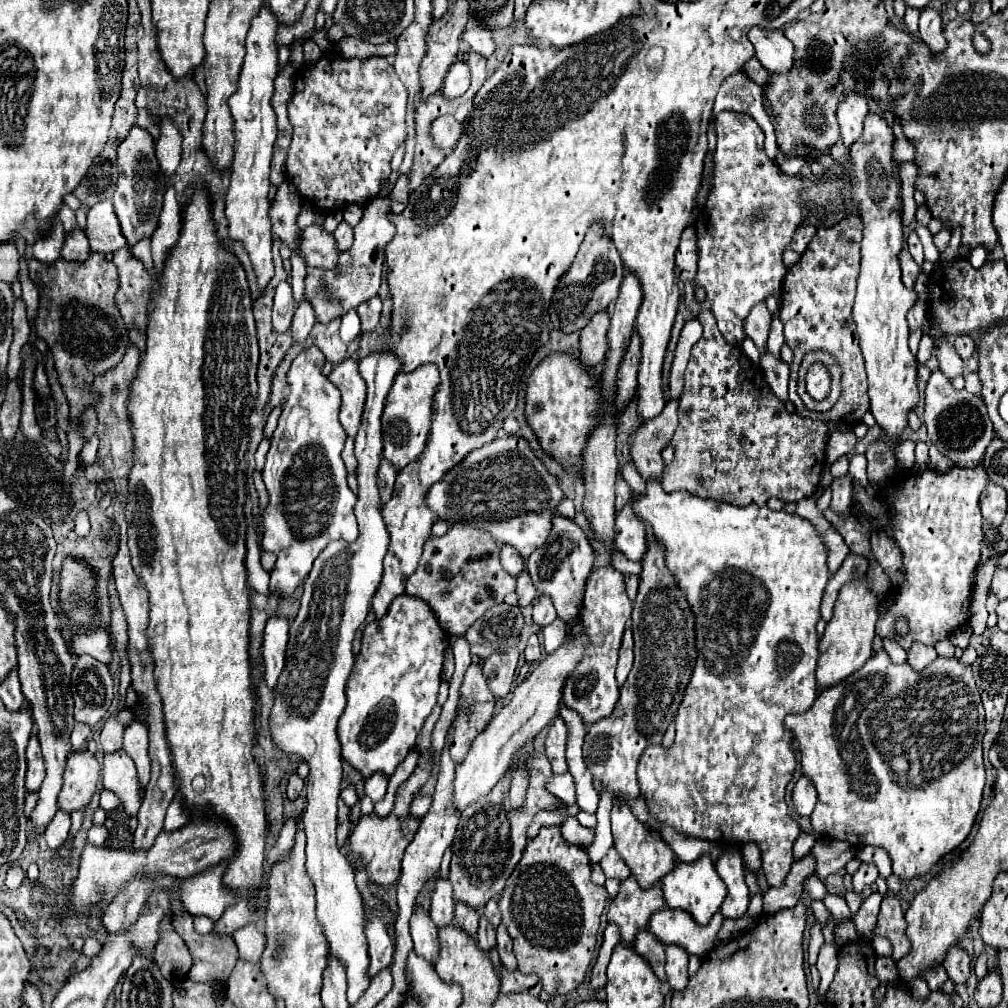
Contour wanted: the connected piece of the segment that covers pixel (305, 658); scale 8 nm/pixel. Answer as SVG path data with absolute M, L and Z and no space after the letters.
M377 351L369 353L365 359L359 363L359 371L367 383L367 403L363 411L363 421L361 429L355 439L355 457L359 461L357 469L357 481L359 481L359 499L355 505L355 517L359 523L359 537L355 543L345 543L345 541L333 541L329 547L315 559L313 569L309 577L303 583L303 597L301 597L301 607L295 617L295 621L289 627L289 645L287 645L287 659L285 667L279 675L277 681L277 691L275 701L271 707L271 717L269 717L269 729L271 729L271 739L277 749L283 753L297 753L307 765L309 765L309 777L307 777L307 803L303 809L303 831L307 835L307 863L305 871L309 879L313 881L315 893L317 893L317 919L323 927L325 939L329 943L331 955L339 961L345 963L345 975L347 975L347 1001L353 1007L365 989L371 983L371 977L367 975L369 971L369 955L367 955L367 943L363 935L363 915L361 915L361 897L355 887L355 871L349 863L349 859L337 849L335 843L335 827L337 827L337 799L341 791L341 743L337 739L337 723L339 717L343 715L345 709L345 685L349 679L349 673L353 669L353 653L351 653L351 643L355 637L355 631L359 625L365 621L371 599L381 583L383 575L383 557L387 553L389 545L389 535L385 531L385 523L381 519L381 503L379 503L379 491L375 483L375 473L381 461L381 413L383 413L383 403L385 397L391 389L391 383L395 375L399 373L401 363L397 361L395 355Z

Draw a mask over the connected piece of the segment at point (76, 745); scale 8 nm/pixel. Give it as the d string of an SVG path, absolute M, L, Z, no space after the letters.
M77 723L73 729L73 735L71 735L73 749L81 749L85 745L85 741L89 739L89 735L91 735L91 727L85 723Z

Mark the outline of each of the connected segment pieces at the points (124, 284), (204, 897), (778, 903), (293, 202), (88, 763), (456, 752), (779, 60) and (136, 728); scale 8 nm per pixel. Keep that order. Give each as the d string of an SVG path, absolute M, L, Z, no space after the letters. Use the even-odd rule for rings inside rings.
M127 247L113 253L113 263L119 269L119 291L115 295L117 309L125 329L129 329L129 339L143 349L153 277L147 273L145 265L129 253Z
M225 861L201 875L189 877L181 883L181 901L183 907L193 915L205 915L217 921L225 907L237 903L237 897L225 889L221 883L223 871L225 871Z
M805 855L803 859L795 861L785 883L781 887L771 887L763 897L763 911L775 913L785 907L795 907L803 893L803 881L815 871L815 859Z
M283 181L277 189L277 195L269 209L271 219L271 231L275 239L281 239L291 251L295 251L293 243L297 241L297 215L301 211L301 195L299 191L289 183Z
M73 751L67 757L67 769L63 775L63 789L59 793L59 809L71 813L91 803L99 781L99 761L89 751Z
M493 701L475 703L473 707L465 709L457 717L457 721L455 721L455 733L451 737L451 747L449 747L453 763L459 763L465 757L465 753L471 747L473 737L479 735L487 727L489 719L493 717L493 705L495 705Z
M753 27L749 41L755 47L755 57L769 73L787 73L793 67L793 45L783 31Z
M133 719L123 733L123 751L133 759L137 767L137 775L141 785L145 787L149 781L149 757L147 757L147 727Z

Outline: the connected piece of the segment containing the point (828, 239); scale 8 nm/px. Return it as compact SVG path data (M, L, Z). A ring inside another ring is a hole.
M851 215L835 223L827 229L817 229L817 235L807 245L801 255L801 261L789 267L789 273L783 283L781 293L781 309L779 317L783 323L785 343L793 349L795 359L791 363L791 381L789 381L789 399L797 407L797 413L817 421L845 421L855 425L869 411L869 395L867 395L867 375L859 349L859 339L855 331L855 323L851 317L853 297L855 297L855 281L859 275L859 241L861 241L861 217ZM809 351L827 351L837 365L841 367L841 397L839 401L825 413L809 411L797 395L797 373L803 357Z

